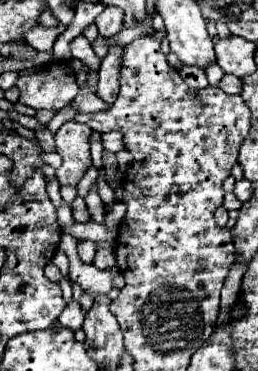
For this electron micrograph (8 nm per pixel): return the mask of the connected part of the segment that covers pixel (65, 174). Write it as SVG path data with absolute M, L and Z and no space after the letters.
M67 121L55 133L55 149L63 157L61 167L57 169L57 179L61 185L77 185L87 169L93 165L89 155L89 137L91 129L87 125Z

